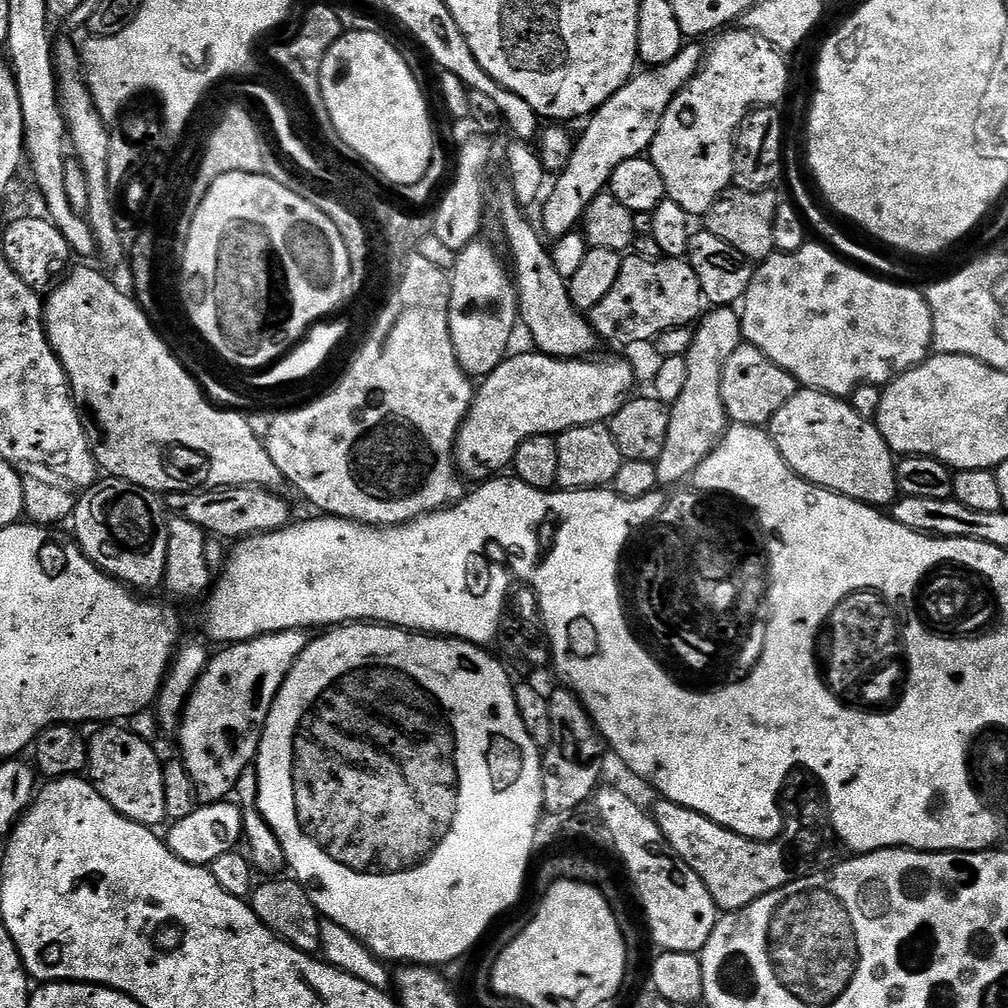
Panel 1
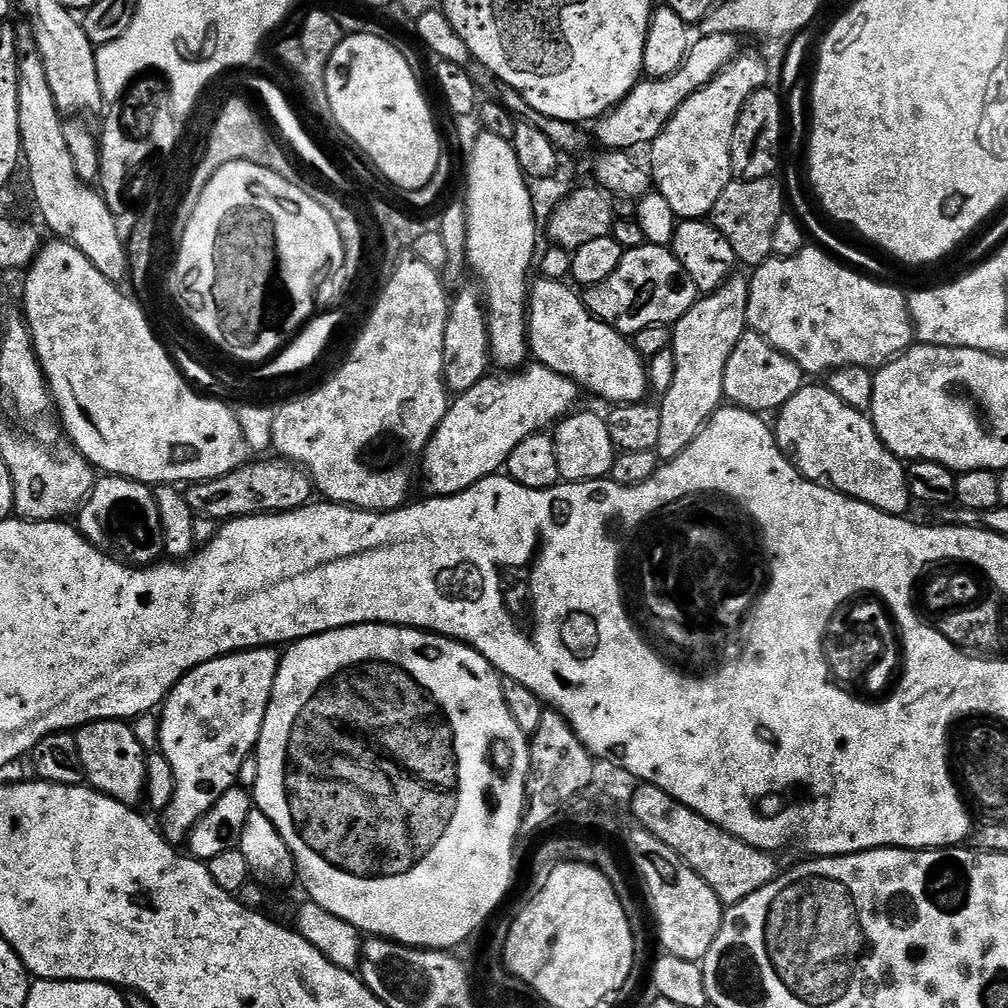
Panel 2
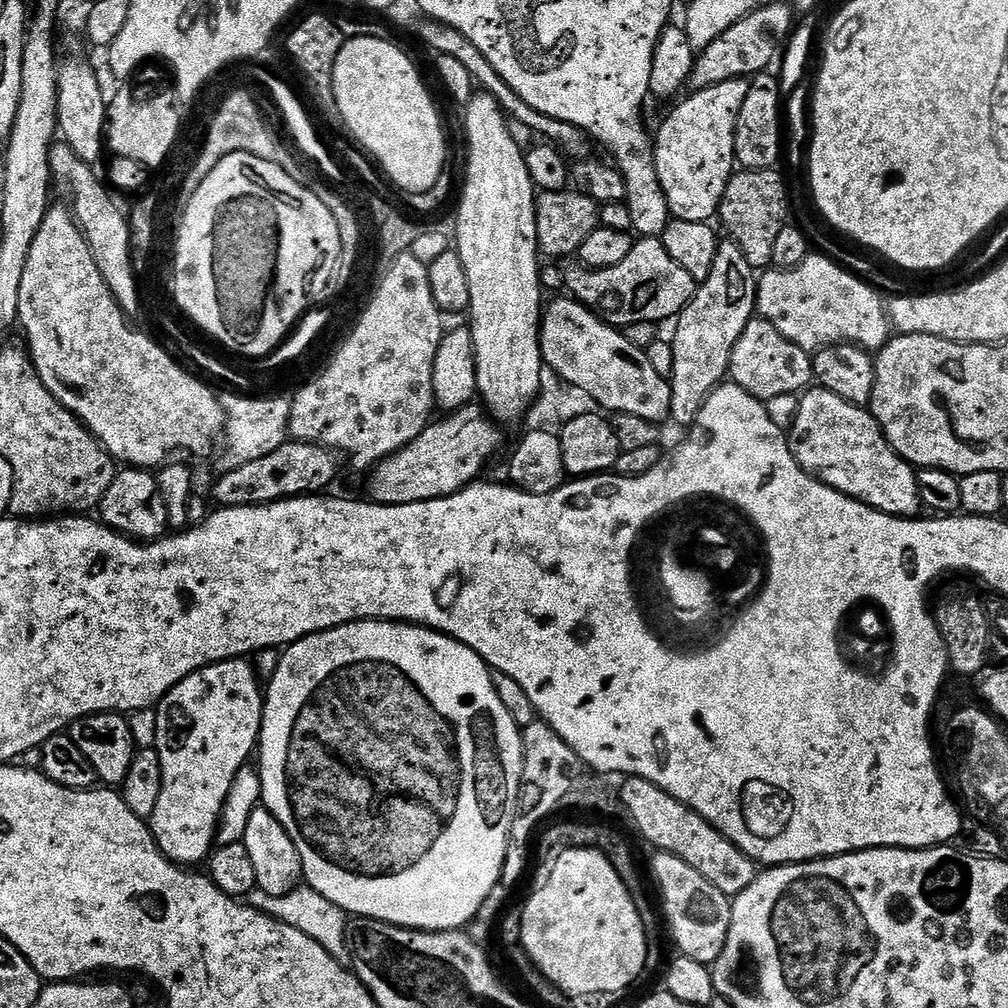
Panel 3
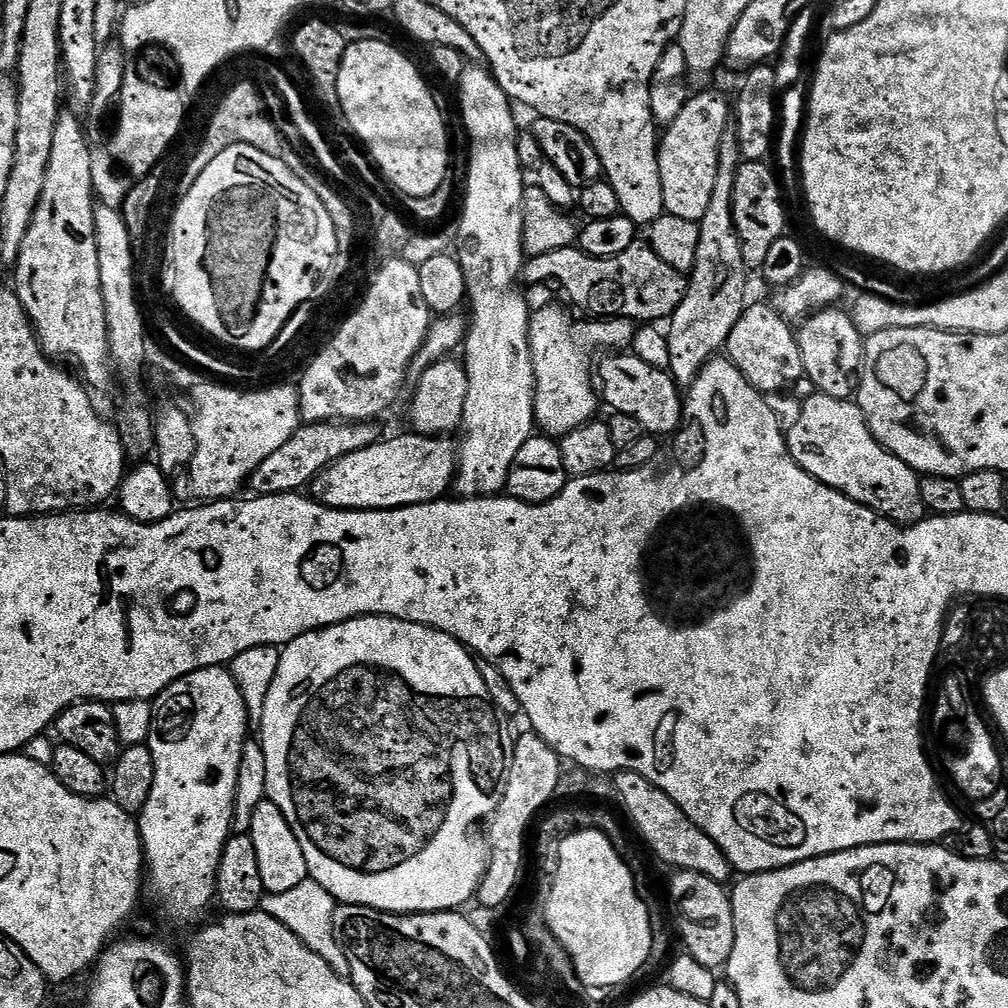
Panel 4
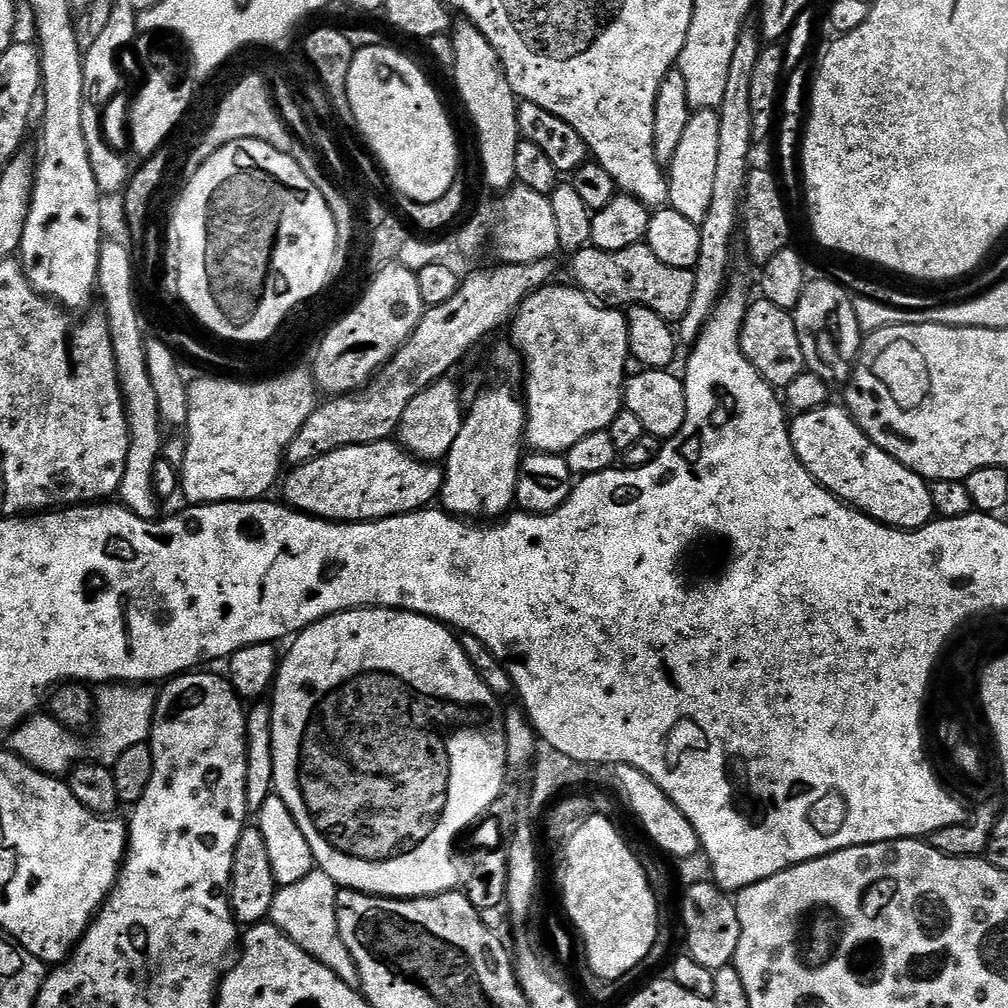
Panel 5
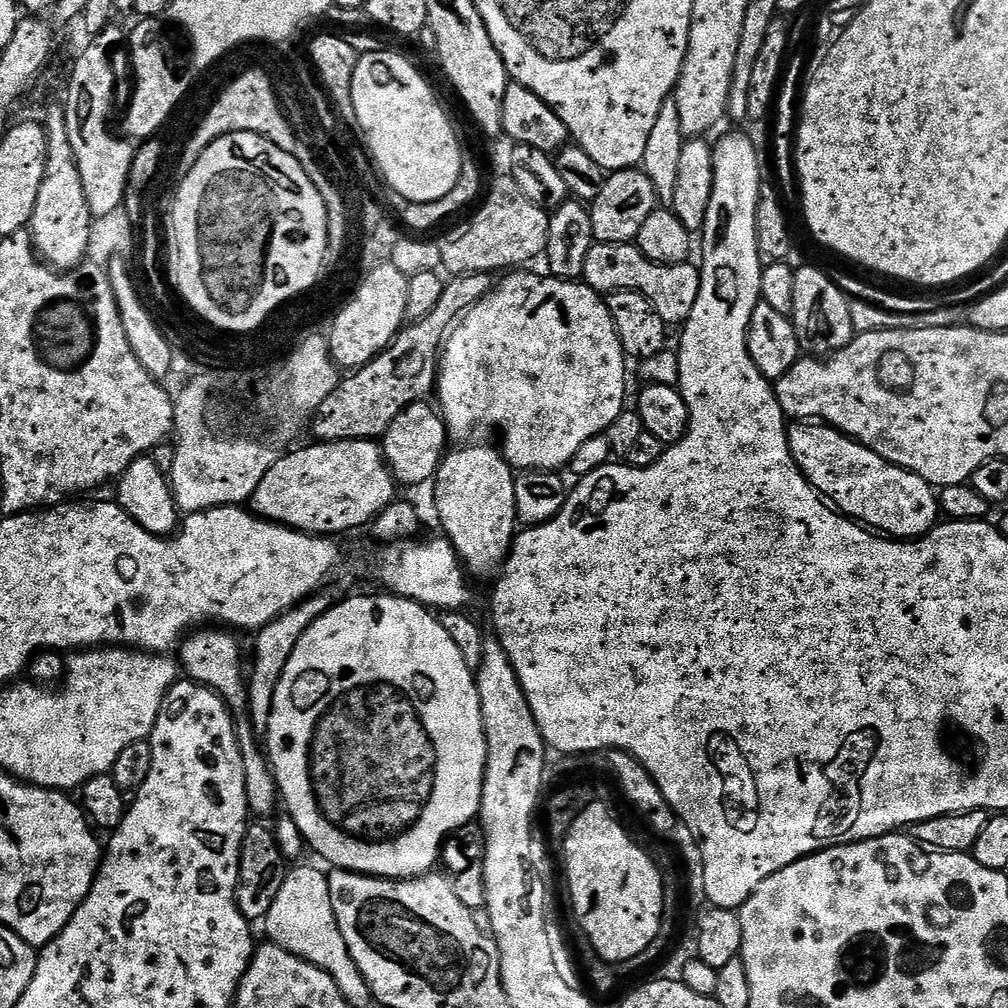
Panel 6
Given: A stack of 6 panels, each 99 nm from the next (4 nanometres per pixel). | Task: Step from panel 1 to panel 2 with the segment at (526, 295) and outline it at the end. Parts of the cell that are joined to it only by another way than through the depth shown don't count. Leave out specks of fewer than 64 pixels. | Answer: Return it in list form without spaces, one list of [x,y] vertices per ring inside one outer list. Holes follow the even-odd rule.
[[[537,280],[537,284],[535,281],[531,285],[528,298],[528,347],[535,363],[545,364],[550,370],[569,376],[585,393],[593,392],[594,395],[609,400],[609,405],[641,403],[647,397],[644,395],[649,395],[650,392],[648,366],[645,357],[640,357],[643,356],[641,349],[629,337],[596,319],[584,305],[581,293],[575,287],[563,280]]]

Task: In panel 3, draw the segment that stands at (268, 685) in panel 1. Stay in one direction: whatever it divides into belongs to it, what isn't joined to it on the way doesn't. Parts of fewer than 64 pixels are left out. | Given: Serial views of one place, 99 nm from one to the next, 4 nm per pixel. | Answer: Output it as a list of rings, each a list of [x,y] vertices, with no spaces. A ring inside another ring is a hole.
[[[241,658],[199,668],[170,689],[154,709],[158,718],[155,749],[162,762],[162,794],[158,797],[158,806],[154,806],[150,827],[160,852],[178,865],[200,866],[207,861],[216,844],[216,824],[230,794],[230,786],[234,786],[238,770],[249,763],[248,755],[257,751],[260,727],[264,725],[265,693],[262,680],[260,684],[248,663]]]

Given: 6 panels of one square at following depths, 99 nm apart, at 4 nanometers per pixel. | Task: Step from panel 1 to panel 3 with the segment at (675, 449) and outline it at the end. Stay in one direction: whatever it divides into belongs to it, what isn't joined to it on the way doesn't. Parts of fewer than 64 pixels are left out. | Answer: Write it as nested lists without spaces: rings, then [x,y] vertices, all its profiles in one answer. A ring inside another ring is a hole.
[[[720,242],[716,245],[714,266],[710,266],[710,274],[705,280],[699,281],[692,301],[680,311],[675,321],[676,333],[670,336],[670,343],[674,350],[674,370],[670,377],[672,389],[670,390],[671,423],[691,426],[698,418],[698,410],[706,402],[709,394],[719,384],[725,383],[730,366],[730,354],[734,350],[734,342],[738,342],[742,330],[746,330],[746,322],[754,318],[756,312],[756,281],[757,269],[746,262],[746,254],[738,250],[738,246],[731,242]]]

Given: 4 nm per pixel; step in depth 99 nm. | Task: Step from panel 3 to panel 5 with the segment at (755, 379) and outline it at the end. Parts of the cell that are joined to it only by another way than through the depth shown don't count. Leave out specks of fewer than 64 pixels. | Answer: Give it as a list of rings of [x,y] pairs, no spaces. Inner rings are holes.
[[[756,298],[749,303],[740,331],[740,345],[750,366],[754,366],[764,381],[777,390],[787,390],[790,382],[806,371],[793,313],[782,310],[782,306],[774,306],[769,300]]]

